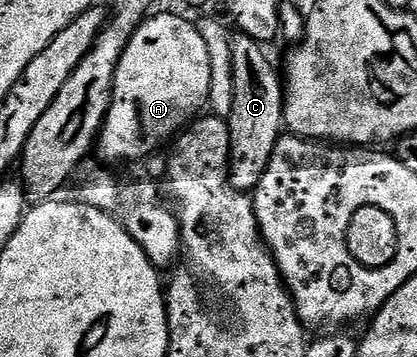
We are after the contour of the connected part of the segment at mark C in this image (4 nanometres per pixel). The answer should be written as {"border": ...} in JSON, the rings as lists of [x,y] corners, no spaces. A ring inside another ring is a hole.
{"border":[[[235,32],[231,34],[231,63],[233,64],[233,104],[231,116],[227,119],[231,137],[231,161],[229,181],[240,192],[254,191],[261,180],[273,148],[279,143],[285,130],[283,120],[283,100],[285,88],[281,74],[275,71],[273,63],[267,59],[264,47],[249,35]]]}

